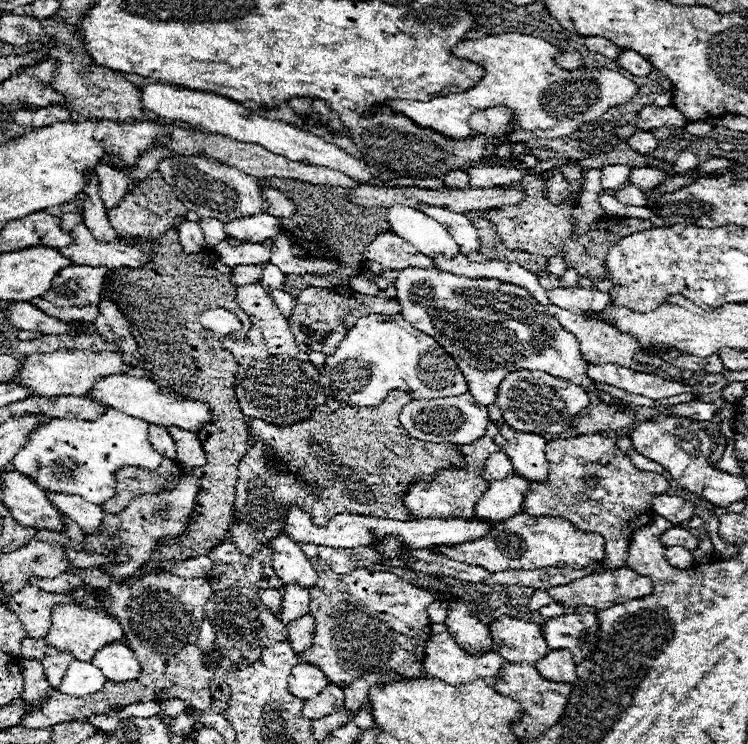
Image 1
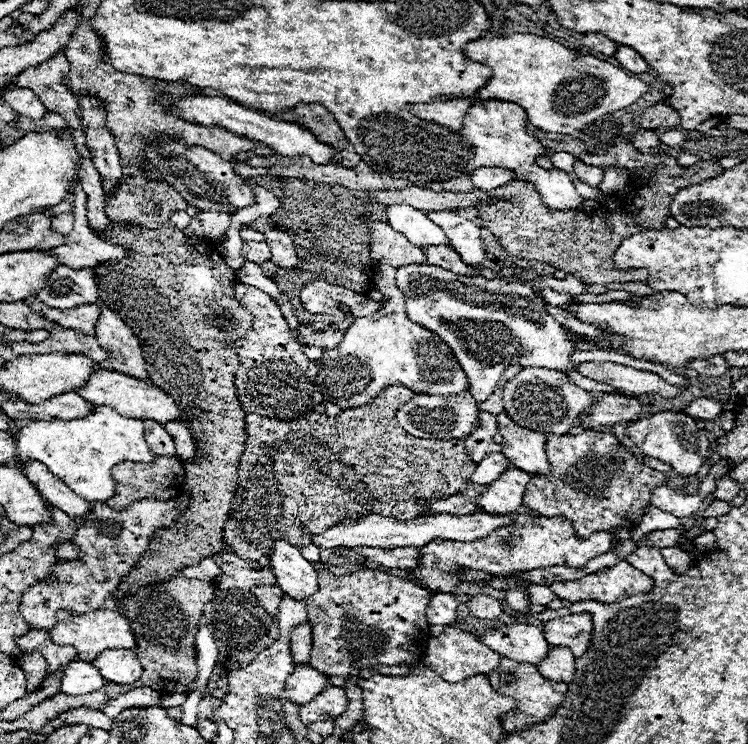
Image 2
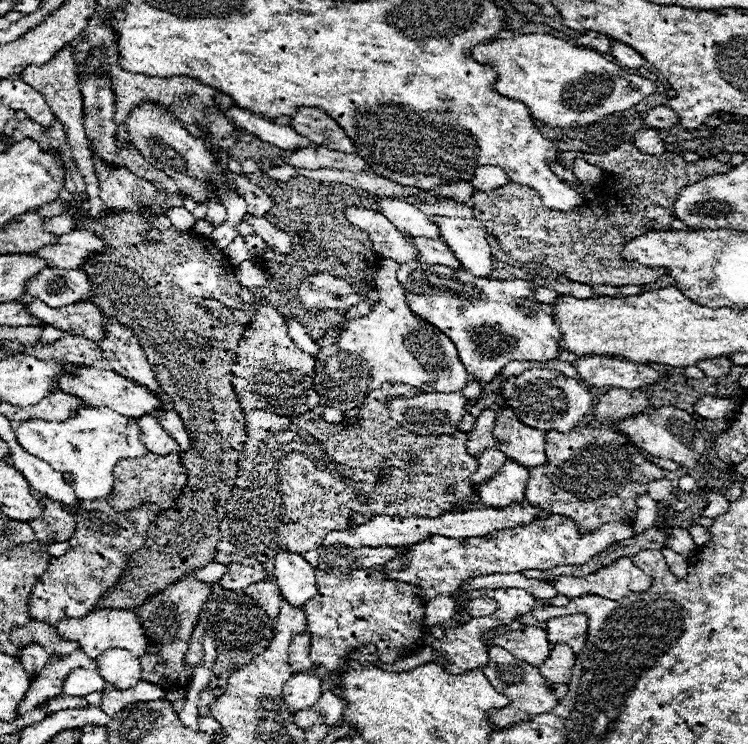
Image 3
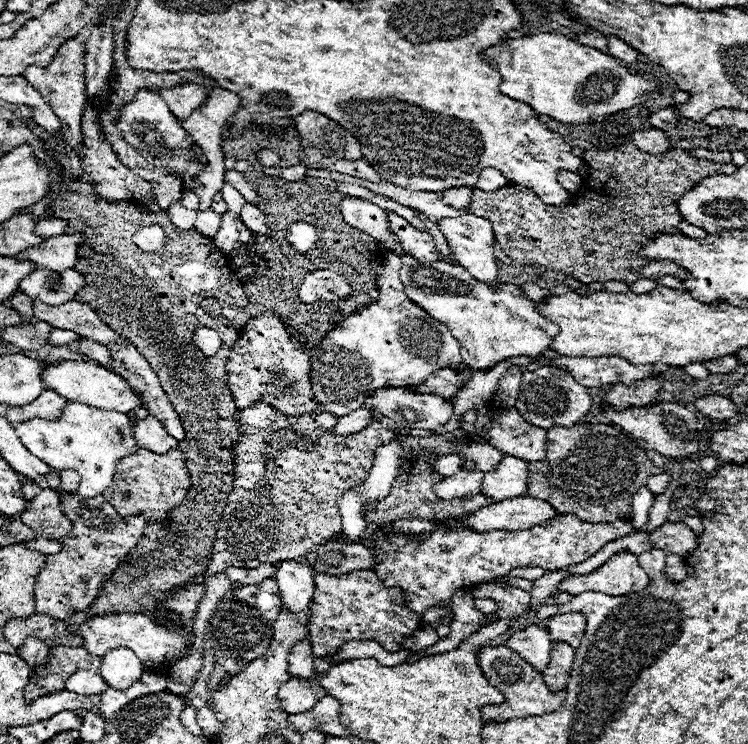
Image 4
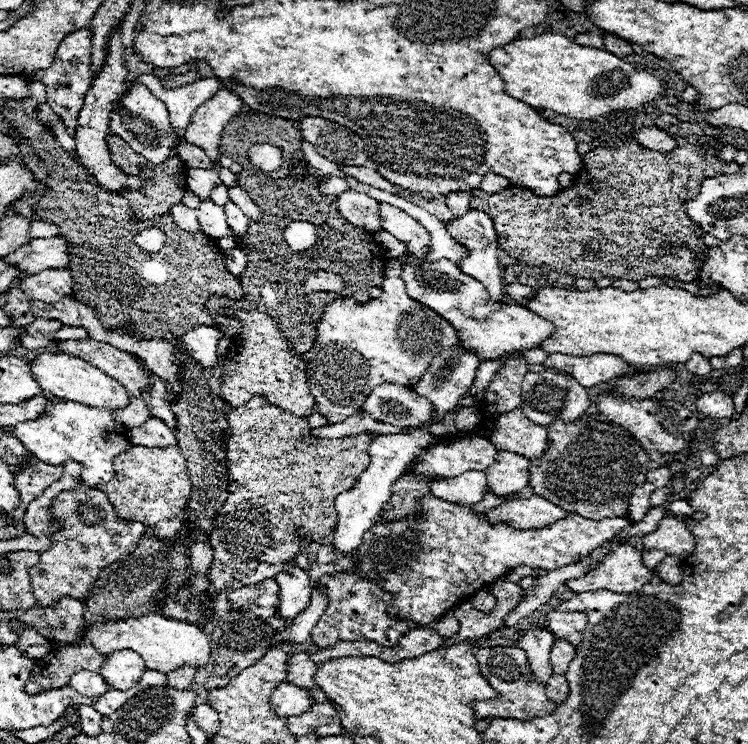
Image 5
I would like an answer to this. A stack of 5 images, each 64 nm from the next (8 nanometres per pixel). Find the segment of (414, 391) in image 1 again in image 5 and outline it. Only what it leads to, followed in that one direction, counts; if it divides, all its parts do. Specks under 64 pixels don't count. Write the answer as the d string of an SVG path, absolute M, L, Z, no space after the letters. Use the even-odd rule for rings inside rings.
M396 258L388 259L384 265L384 282L382 282L382 296L376 300L370 300L366 304L358 304L356 300L334 300L324 310L324 316L320 316L318 324L318 338L308 344L304 350L304 340L300 338L288 338L292 344L302 344L302 356L306 362L306 376L308 386L312 390L312 396L316 400L318 412L328 418L328 422L342 422L346 416L360 410L364 398L372 392L374 386L392 382L392 384L404 384L413 386L418 378L428 370L428 364L436 356L436 352L442 352L444 346L456 346L456 330L440 318L436 312L426 308L424 304L412 300L406 294L404 282L402 282L401 264Z

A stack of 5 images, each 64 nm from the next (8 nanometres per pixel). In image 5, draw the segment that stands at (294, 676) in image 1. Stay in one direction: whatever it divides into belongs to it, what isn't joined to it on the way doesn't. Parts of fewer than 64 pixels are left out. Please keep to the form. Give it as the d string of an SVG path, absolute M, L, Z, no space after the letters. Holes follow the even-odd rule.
M282 682L280 688L276 688L276 692L270 698L272 712L282 718L300 716L308 712L310 706L312 706L310 694L304 692L304 688L296 688L294 684L288 684L288 682Z

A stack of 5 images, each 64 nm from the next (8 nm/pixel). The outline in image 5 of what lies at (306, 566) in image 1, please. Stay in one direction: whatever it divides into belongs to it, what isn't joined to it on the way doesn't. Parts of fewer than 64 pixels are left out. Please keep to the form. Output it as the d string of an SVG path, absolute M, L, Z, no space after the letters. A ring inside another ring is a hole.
M290 564L274 580L276 580L276 584L280 584L278 614L282 618L296 618L300 612L304 612L308 608L310 596L314 590L314 582L310 580L310 576L304 568Z

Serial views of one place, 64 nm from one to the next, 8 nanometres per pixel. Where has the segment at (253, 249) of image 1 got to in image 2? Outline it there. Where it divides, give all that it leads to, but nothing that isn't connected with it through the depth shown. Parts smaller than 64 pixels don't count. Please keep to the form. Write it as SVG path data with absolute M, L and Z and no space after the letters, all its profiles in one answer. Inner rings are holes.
M244 242L244 246L242 246L242 256L244 256L248 262L262 264L262 262L271 259L271 251L266 242Z

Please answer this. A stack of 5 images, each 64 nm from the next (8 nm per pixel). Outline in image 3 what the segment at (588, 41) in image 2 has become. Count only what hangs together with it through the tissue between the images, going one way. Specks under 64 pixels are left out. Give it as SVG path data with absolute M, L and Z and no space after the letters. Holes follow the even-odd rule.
M586 32L578 38L578 42L586 48L600 52L600 54L610 54L610 48L612 48L612 40L600 32Z

